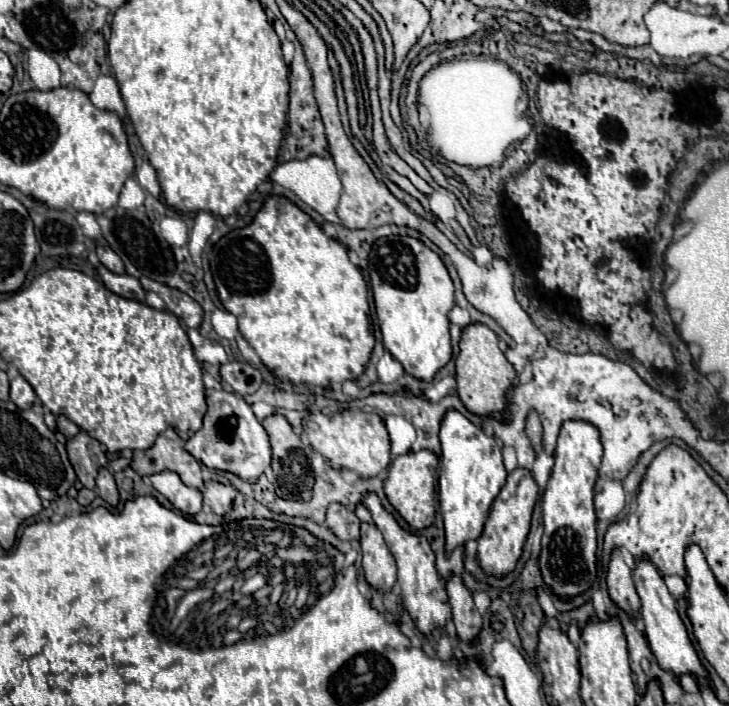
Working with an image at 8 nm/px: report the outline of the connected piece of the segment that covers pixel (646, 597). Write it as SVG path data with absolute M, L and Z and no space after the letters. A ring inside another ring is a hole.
M637 560L635 568L633 568L633 582L637 588L637 594L641 598L641 610L639 616L645 624L645 636L649 642L651 652L655 654L657 662L661 664L661 668L673 672L675 676L683 674L683 672L691 672L693 676L701 676L705 680L705 684L711 684L707 678L705 668L701 666L693 644L687 638L687 630L677 614L675 608L675 598L669 594L663 576L657 572L657 568L653 568L653 564L649 564L649 560Z

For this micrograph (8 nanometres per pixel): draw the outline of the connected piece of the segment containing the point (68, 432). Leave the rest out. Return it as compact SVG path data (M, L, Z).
M63 414L55 416L55 420L57 420L57 428L59 428L59 432L63 432L65 438L73 438L73 436L79 432L79 428L77 428L69 418L65 418Z

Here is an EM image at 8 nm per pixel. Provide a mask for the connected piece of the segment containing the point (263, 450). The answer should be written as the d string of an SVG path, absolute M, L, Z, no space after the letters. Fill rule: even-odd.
M205 390L205 398L207 414L203 418L203 426L189 440L185 440L183 448L209 468L229 470L243 480L255 482L271 464L271 446L263 424L255 418L251 406L237 392Z

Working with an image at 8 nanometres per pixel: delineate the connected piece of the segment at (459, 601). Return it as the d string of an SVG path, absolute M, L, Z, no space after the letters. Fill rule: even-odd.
M449 576L447 580L447 596L453 610L453 624L457 630L457 636L465 642L475 640L475 636L481 630L481 614L473 604L473 596L463 584L461 576Z

